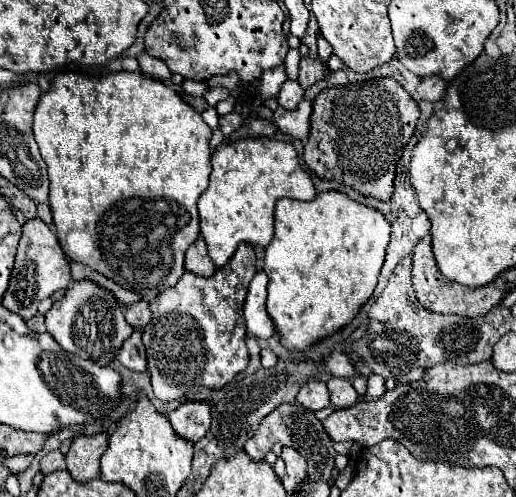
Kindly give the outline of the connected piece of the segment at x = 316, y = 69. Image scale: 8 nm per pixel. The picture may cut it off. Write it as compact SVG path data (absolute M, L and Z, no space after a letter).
M301 60L299 64L299 84L303 88L309 88L311 84L315 84L317 80L323 80L327 76L327 68L319 62L313 62L313 60Z

